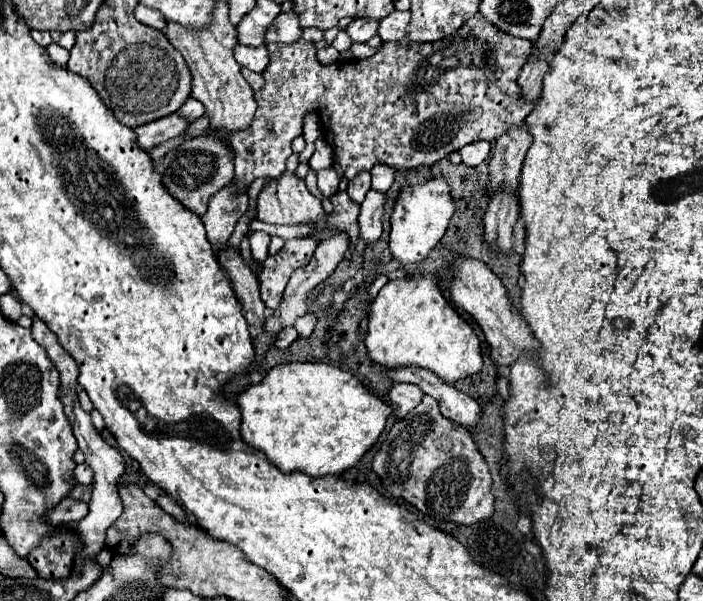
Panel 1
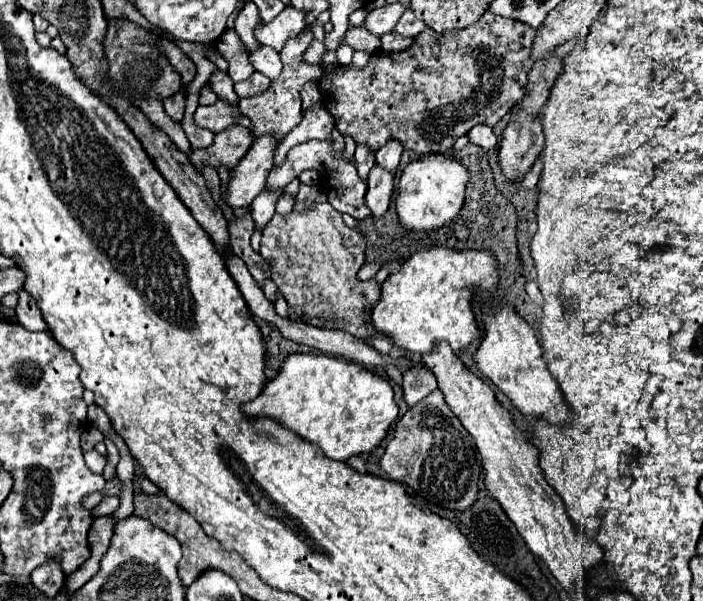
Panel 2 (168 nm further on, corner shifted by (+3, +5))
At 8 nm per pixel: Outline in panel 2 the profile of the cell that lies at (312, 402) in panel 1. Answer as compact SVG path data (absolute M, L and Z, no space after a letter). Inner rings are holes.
M316 353L286 357L278 377L256 399L244 403L242 411L248 417L270 417L282 423L336 461L378 447L398 417L394 391L386 379L358 363Z

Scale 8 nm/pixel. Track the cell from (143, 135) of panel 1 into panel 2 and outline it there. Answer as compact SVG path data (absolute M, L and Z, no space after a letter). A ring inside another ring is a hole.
M218 99L214 105L208 107L198 107L194 113L194 123L198 127L206 127L212 133L218 133L222 129L226 129L228 125L234 125L238 119L242 117L238 105L230 105L228 101Z

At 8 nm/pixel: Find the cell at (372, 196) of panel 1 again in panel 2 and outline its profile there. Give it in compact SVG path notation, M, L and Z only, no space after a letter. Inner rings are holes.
M374 165L368 175L368 193L366 193L366 205L370 207L374 217L380 217L388 211L392 193L394 193L394 173L386 171L380 165Z

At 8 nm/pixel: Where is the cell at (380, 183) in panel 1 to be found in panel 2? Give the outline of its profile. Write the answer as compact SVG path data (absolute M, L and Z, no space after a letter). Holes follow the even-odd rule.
M392 139L392 141L388 141L384 147L380 147L376 151L376 163L380 167L384 167L384 169L388 169L388 171L394 173L396 167L398 167L398 161L400 161L402 151L404 151L402 143L398 139Z

